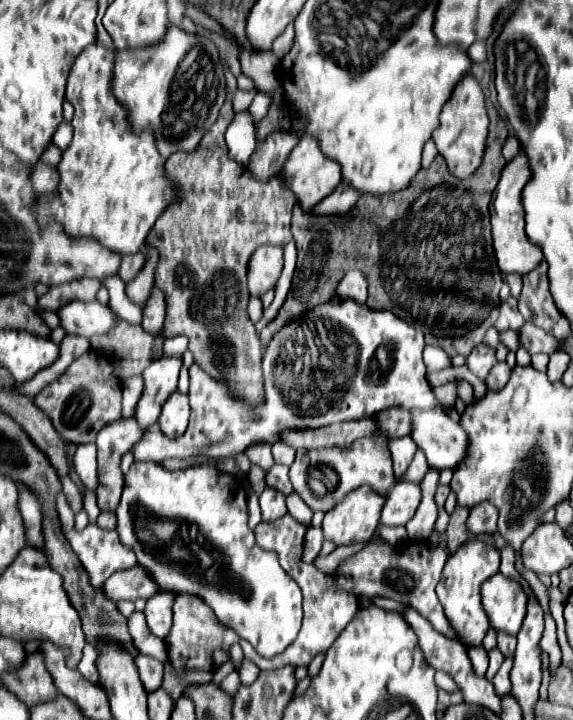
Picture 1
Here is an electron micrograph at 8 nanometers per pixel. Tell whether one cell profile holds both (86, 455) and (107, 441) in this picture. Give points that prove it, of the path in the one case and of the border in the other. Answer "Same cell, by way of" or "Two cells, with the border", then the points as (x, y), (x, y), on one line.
Two cells, with the border (95, 444), (95, 446), (97, 447), (97, 470), (99, 479), (99, 487), (95, 490), (95, 492)

